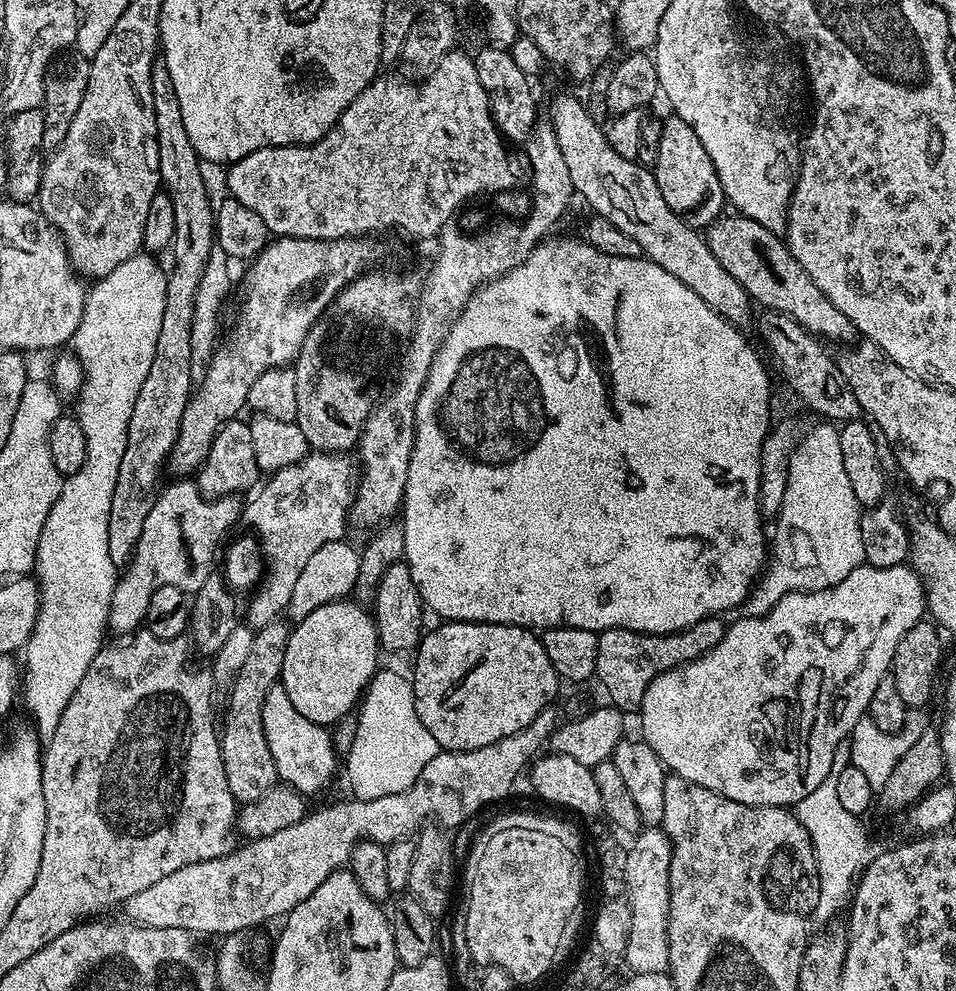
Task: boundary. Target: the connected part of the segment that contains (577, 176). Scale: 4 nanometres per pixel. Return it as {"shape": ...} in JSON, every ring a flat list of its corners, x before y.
{"shape":[[576,96,553,98,550,123,558,138,562,158,566,158,566,167,570,170,570,182,575,195,579,199,581,196,593,208,591,211,595,215,608,219,618,230,622,230,622,233,641,246,643,255,647,259,662,266,666,274,674,274,678,282,690,286,690,290,694,290,694,294,698,294,698,298,702,298,702,302,706,302,710,310,714,310,732,324,744,326,748,320,748,304,750,305,748,292,722,267,718,258,714,258,707,239,697,229,688,225,677,212,670,210,670,206,666,206,666,198,662,198,662,190,658,190,655,171,651,167,644,167,637,163,636,160,627,160,622,158,622,154,616,153,610,146,605,129,601,125,600,128,596,125,591,114,584,109,583,102]]}

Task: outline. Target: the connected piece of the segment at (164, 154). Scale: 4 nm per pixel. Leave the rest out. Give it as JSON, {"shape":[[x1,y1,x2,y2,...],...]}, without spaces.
{"shape":[[156,59,150,74,150,86,154,94,154,122,156,123,156,153,163,191,172,204,172,225,174,238,170,256,176,259,172,272,167,273,166,302,162,310,162,330,158,330,158,346,154,346,154,362,150,362,150,371,146,373,146,382,142,382,142,390,138,390,138,402,134,402,134,410,130,413,130,426,126,434,126,450,122,454,122,463,118,465,118,482,114,482,114,498,110,498,110,522,108,523,108,545,110,546,110,562,117,566,127,565,134,550,138,546,138,538,142,538,142,525,146,522,146,514,154,506,160,484,160,471,165,471,168,456,178,438,178,430,182,426,182,414,188,408,194,391,192,375,192,347,190,346,190,330,194,322,194,298,202,278,202,270,210,258,216,239,216,218,213,205,208,205,208,188,204,185,204,176,200,173,202,161,197,156,190,138,186,134,186,125,182,123,182,110,178,110,178,94,174,94,174,82,170,82,170,70,166,70,166,62]]}

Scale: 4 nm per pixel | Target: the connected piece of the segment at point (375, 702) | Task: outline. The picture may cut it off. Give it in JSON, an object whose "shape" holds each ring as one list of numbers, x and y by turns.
{"shape":[[377,671,368,683,358,708,356,721,356,737,352,749,346,754,348,760,348,784,352,787,351,795,358,800,373,800,382,798,386,794,405,792,410,785,422,774,426,762,434,758,441,751,440,743,422,726,416,713,416,703,412,693,412,682,407,675,400,672]]}

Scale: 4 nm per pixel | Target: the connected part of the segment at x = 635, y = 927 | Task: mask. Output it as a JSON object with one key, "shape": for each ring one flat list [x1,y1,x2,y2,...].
{"shape":[[645,827,643,831,635,837,633,844,627,845,628,853,626,854,626,872,627,872,627,902,632,908,633,918,631,919,629,940,626,942,626,948,623,957,623,963,632,967,631,971,636,974,654,974,655,972,668,972,668,877,667,872,670,870,672,861,672,844,668,841,668,835,660,828]]}

